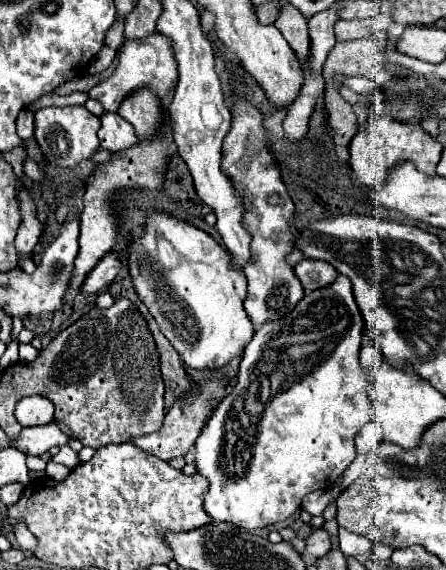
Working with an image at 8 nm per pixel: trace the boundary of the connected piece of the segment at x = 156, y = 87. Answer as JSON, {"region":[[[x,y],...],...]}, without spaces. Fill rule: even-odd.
{"region":[[[153,33],[151,37],[145,39],[131,39],[125,41],[121,51],[117,53],[117,67],[113,71],[111,77],[99,81],[91,91],[89,97],[97,99],[103,103],[105,111],[109,113],[117,113],[121,101],[125,97],[129,97],[131,93],[135,93],[137,89],[149,89],[151,93],[155,93],[159,99],[167,97],[169,91],[175,87],[177,83],[177,61],[175,61],[175,53],[171,47],[171,39],[163,37],[163,33]]]}

